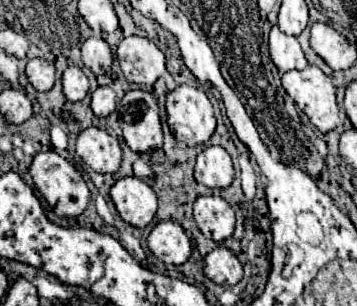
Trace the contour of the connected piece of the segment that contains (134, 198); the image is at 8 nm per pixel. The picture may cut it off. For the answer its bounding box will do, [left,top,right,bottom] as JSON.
[109,177,157,227]

